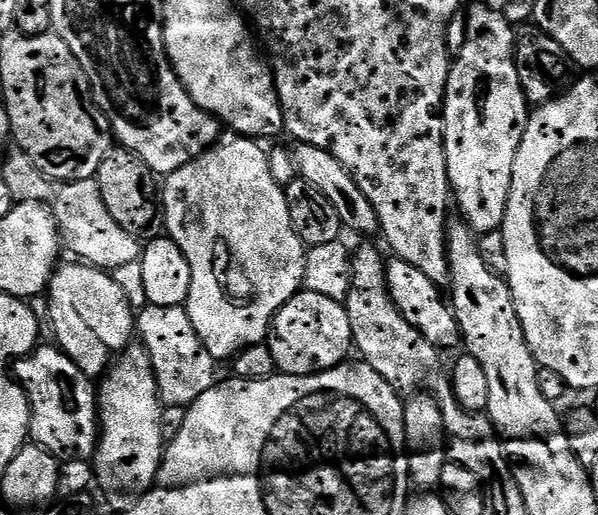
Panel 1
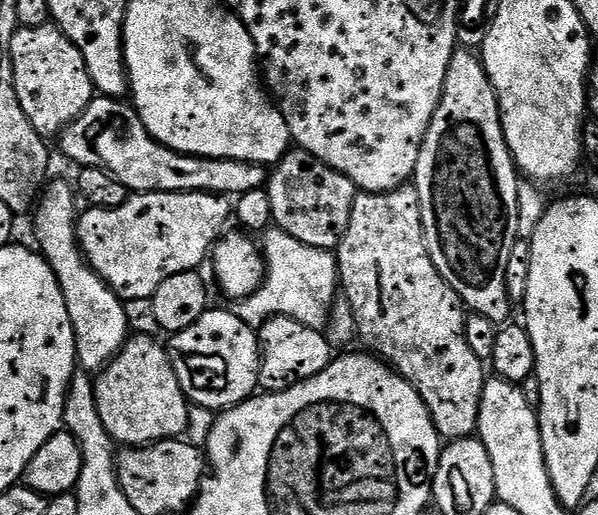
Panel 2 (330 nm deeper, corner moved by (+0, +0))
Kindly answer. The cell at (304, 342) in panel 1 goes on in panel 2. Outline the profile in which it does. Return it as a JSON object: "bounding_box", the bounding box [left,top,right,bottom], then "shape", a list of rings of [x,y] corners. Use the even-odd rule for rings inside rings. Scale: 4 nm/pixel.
{"bounding_box":[258,316,334,392],"shape":[[[271,316],[258,328],[260,341],[260,383],[264,392],[289,388],[299,380],[314,378],[334,359],[334,349],[328,345],[325,333],[318,328],[302,326],[289,316]]]}

